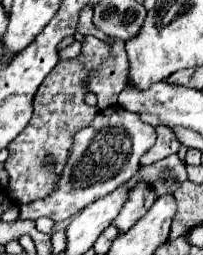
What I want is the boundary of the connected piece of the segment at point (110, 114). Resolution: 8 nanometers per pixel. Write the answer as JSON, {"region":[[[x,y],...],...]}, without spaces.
{"region":[[[110,106],[98,110],[96,118],[78,134],[74,134],[70,156],[62,170],[62,176],[58,178],[56,190],[42,200],[22,204],[20,218],[36,220],[40,216],[48,216],[52,220],[66,220],[78,214],[88,204],[96,202],[98,198],[110,194],[112,190],[128,182],[140,166],[142,154],[146,154],[154,146],[154,140],[156,140],[156,130],[144,124],[138,118],[138,114],[122,110],[122,106]]]}

